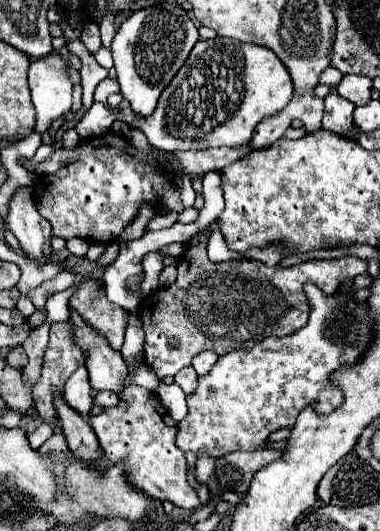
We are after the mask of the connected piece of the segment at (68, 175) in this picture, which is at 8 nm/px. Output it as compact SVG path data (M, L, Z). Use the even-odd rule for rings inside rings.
M116 133L84 139L78 145L80 157L54 175L38 175L34 187L36 207L52 225L52 233L62 239L82 237L94 243L114 241L124 227L138 215L142 205L162 207L174 213L182 213L186 207L180 199L180 187L172 183L170 173L184 177L200 177L208 171L220 171L226 165L246 157L250 147L216 147L202 151L152 151L140 153L128 139Z

